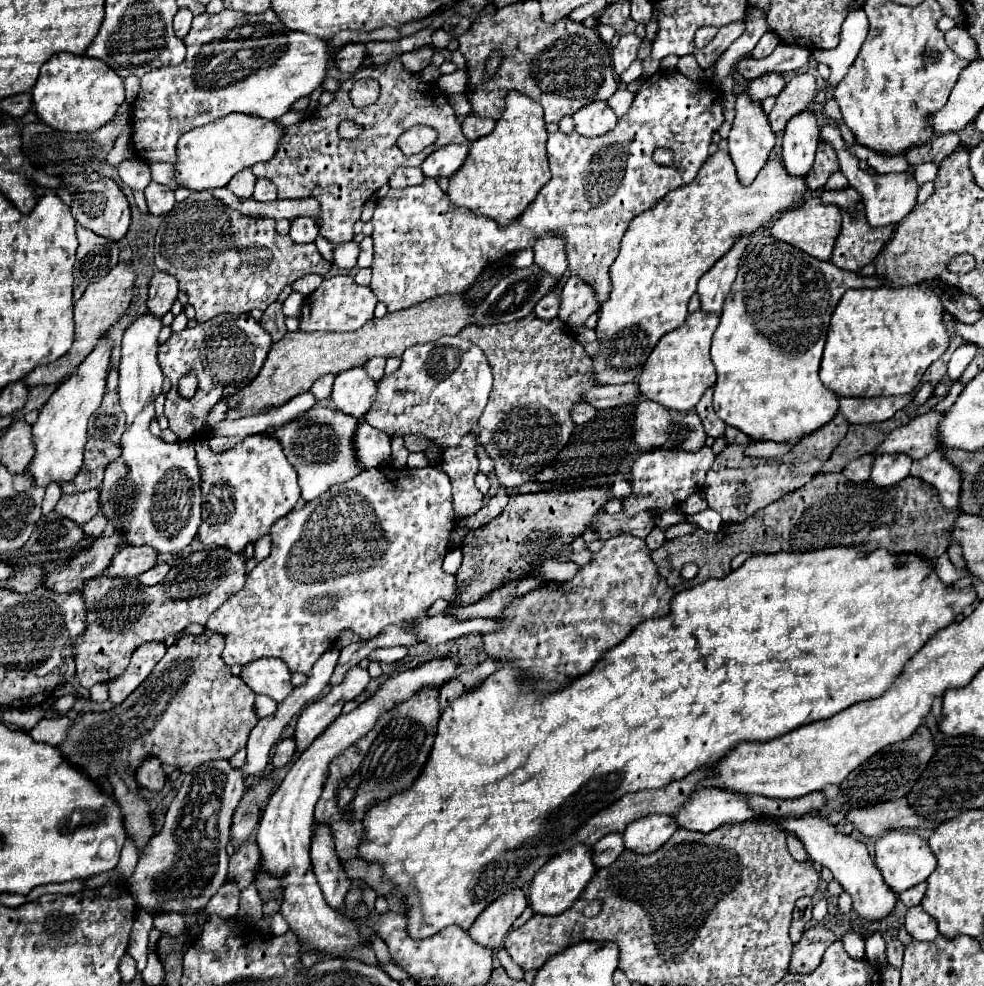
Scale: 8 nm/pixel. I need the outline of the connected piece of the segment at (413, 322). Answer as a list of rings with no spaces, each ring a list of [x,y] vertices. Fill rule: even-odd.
[[[443,296],[421,302],[419,306],[411,306],[407,310],[385,314],[383,318],[371,318],[355,332],[287,332],[271,346],[257,378],[251,380],[243,390],[225,398],[229,406],[225,420],[237,420],[279,408],[297,394],[307,392],[311,384],[327,372],[339,374],[349,368],[363,366],[375,356],[401,356],[409,346],[431,342],[445,334],[457,334],[461,328],[471,324],[471,314],[473,306],[465,304],[463,296]]]

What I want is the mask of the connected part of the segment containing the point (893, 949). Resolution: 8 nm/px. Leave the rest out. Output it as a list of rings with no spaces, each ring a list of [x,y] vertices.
[[[893,940],[887,944],[887,964],[901,970],[903,966],[903,944],[899,940]]]

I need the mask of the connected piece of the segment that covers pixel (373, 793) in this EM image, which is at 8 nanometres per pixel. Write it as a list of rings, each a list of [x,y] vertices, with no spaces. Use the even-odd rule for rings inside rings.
[[[423,690],[415,700],[399,706],[399,718],[391,722],[393,726],[387,726],[385,748],[351,748],[331,762],[331,776],[315,806],[315,820],[331,824],[337,854],[351,880],[379,882],[379,866],[367,866],[357,854],[359,838],[363,836],[363,814],[375,798],[389,798],[399,790],[407,790],[413,778],[419,776],[423,762],[431,752],[439,716],[437,690]]]

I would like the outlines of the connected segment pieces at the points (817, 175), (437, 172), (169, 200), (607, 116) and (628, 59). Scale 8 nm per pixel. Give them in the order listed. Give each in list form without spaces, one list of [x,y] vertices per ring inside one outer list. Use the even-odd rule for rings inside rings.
[[[821,140],[817,154],[815,154],[815,164],[813,164],[811,172],[807,174],[807,186],[811,190],[823,188],[827,178],[837,170],[839,170],[839,164],[835,158],[835,150],[831,150],[831,146],[823,146],[823,140]]]
[[[459,144],[443,146],[423,160],[421,170],[427,178],[437,178],[437,176],[449,178],[459,170],[463,160],[467,158],[467,150],[469,150],[467,146],[459,146]]]
[[[151,182],[145,188],[145,200],[147,200],[147,208],[151,214],[167,214],[175,206],[173,190],[157,182]]]
[[[591,102],[573,114],[575,130],[583,136],[601,136],[615,128],[617,116],[607,102]]]
[[[631,32],[631,34],[623,34],[617,42],[617,46],[613,48],[613,68],[617,74],[623,74],[631,62],[637,58],[637,52],[639,52],[639,46],[641,46],[641,38]]]

